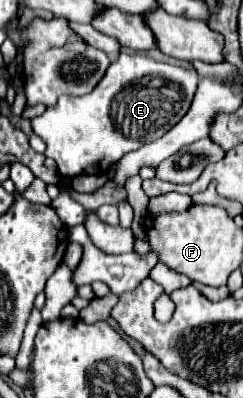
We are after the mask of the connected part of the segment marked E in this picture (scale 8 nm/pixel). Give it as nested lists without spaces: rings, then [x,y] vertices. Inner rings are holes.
[[[121,53],[115,63],[109,65],[105,77],[97,83],[95,91],[81,97],[63,95],[55,107],[47,109],[43,115],[31,119],[31,129],[37,137],[41,137],[47,145],[45,155],[57,163],[61,177],[77,177],[77,175],[105,175],[109,167],[121,159],[125,153],[141,147],[147,141],[153,141],[165,135],[171,127],[175,127],[181,117],[189,111],[195,89],[199,83],[199,75],[195,69],[183,69],[177,65],[157,63],[147,55],[125,55]]]

